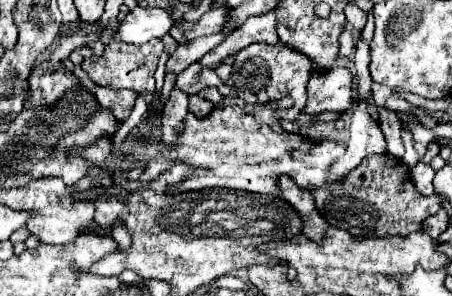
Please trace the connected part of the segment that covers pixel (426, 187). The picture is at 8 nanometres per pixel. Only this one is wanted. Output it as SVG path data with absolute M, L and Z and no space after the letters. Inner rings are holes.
M418 162L418 164L412 168L414 186L416 186L424 196L428 196L430 192L434 192L434 188L432 188L432 178L434 178L434 174L436 174L436 170L434 170L430 164L426 164L426 162Z

